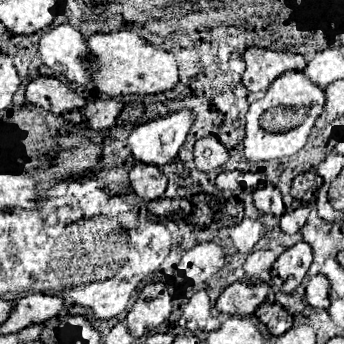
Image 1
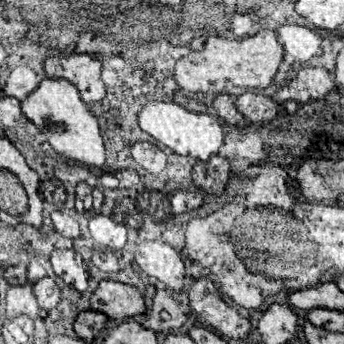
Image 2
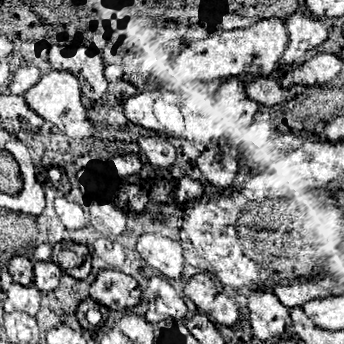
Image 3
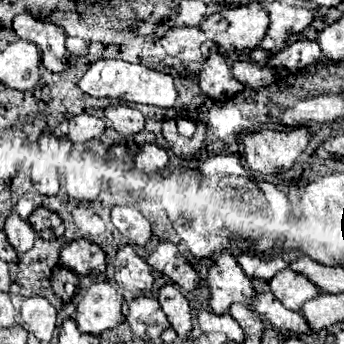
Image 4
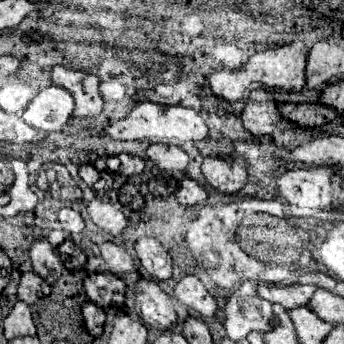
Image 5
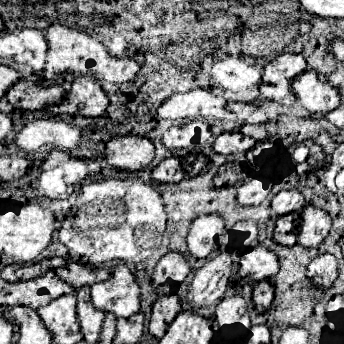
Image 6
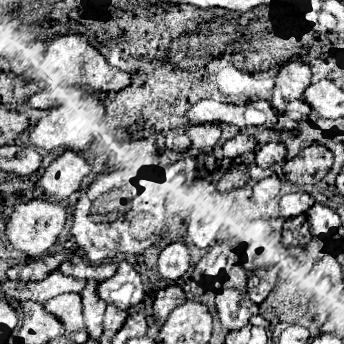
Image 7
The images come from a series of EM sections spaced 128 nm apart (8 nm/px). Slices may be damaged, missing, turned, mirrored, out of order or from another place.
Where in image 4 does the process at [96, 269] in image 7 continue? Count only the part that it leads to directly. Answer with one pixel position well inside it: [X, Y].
[253, 266]

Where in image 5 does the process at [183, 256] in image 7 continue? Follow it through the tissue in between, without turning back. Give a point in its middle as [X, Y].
[190, 291]

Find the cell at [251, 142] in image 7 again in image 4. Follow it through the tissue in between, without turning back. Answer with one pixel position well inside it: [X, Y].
[85, 129]

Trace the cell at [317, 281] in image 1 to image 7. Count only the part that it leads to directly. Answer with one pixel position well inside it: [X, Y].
[324, 222]

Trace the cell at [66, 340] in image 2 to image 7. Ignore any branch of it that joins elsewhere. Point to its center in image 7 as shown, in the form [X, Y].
[292, 340]

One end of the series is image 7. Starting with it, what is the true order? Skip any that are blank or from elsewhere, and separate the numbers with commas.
7, 6, 5, 4, 3, 2, 1

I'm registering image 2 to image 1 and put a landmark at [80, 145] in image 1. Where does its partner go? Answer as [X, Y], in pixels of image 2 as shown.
[275, 140]

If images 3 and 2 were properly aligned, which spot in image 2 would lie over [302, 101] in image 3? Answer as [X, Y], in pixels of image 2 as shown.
[302, 114]

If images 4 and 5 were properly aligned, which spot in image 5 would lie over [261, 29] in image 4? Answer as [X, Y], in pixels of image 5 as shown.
[300, 67]

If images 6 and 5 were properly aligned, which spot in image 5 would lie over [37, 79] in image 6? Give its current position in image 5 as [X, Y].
[317, 96]

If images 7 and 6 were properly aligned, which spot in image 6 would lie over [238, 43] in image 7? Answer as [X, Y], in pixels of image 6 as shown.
[232, 38]

